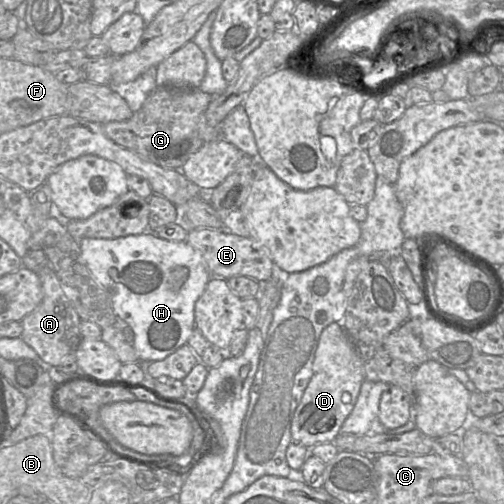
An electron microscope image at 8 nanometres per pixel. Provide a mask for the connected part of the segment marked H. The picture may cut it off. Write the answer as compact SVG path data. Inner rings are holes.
M146 231L139 235L129 235L129 236L123 236L116 239L92 239L92 238L84 238L79 241L79 247L80 251L83 257L83 260L93 276L93 278L96 280L96 282L103 287L106 291L108 291L110 298L111 298L111 304L112 308L114 310L115 315L120 321L124 321L129 325L133 332L134 332L134 342L133 347L139 357L140 363L142 364L148 364L153 361L160 361L174 353L178 348L183 346L184 344L187 344L187 341L189 337L191 336L194 328L195 328L195 304L196 301L199 299L199 297L202 295L203 291L206 288L207 283L209 282L211 278L211 273L208 270L204 259L202 257L202 254L197 249L193 248L191 245L189 245L186 241L184 242L175 242L175 241L168 241L165 239L159 238L154 232ZM176 266L184 266L187 267L189 270L188 278L186 282L183 284L183 286L177 290L173 291L171 290L171 286L169 284L169 276L172 272L172 270Z

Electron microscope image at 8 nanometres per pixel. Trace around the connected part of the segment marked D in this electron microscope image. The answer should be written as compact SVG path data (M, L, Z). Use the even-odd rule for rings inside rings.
M331 323L320 335L312 377L292 418L292 441L309 449L317 444L333 442L353 410L364 380L363 361L342 323Z

